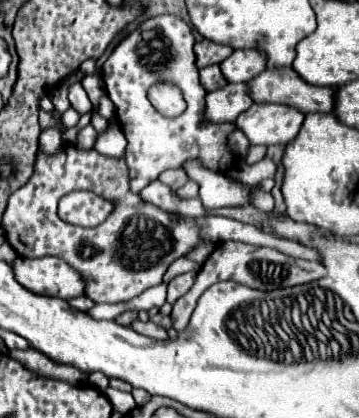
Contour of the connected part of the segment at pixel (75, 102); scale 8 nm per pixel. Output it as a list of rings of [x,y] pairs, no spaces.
[[[74,83],[70,85],[70,103],[74,109],[78,109],[80,113],[86,113],[86,111],[92,111],[92,103],[88,99],[88,93],[84,91],[84,87],[80,83]]]

